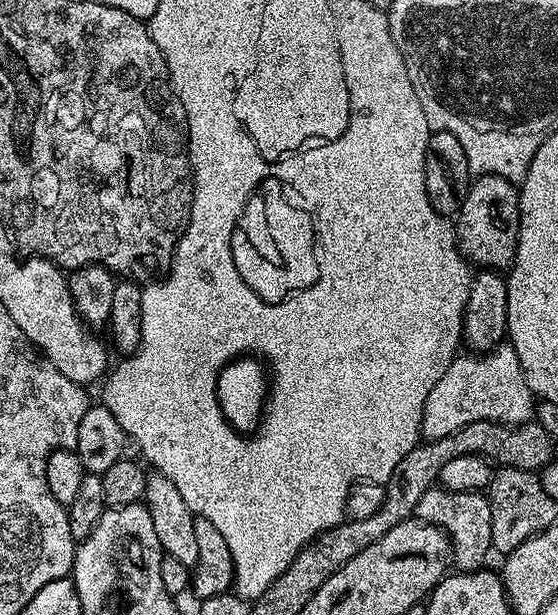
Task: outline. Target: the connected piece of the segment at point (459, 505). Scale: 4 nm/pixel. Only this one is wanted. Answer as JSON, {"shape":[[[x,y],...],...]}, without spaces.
{"shape":[[[444,488],[428,490],[427,492],[423,492],[423,500],[419,500],[416,517],[422,522],[432,522],[433,525],[439,526],[445,531],[453,548],[451,562],[458,571],[479,570],[488,563],[485,561],[488,560],[489,554],[491,555],[493,544],[491,540],[491,504],[484,493],[468,494],[467,492],[451,492]]]}

